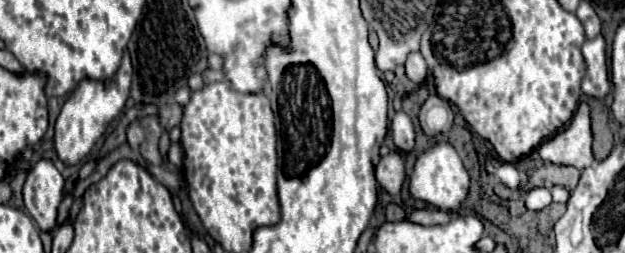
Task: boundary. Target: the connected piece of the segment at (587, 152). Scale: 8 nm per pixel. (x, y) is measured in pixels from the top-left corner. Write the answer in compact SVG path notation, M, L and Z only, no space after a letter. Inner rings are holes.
M581 102L573 120L553 138L539 144L537 152L545 162L569 164L579 170L591 166L595 158L591 150L591 124L587 102Z

